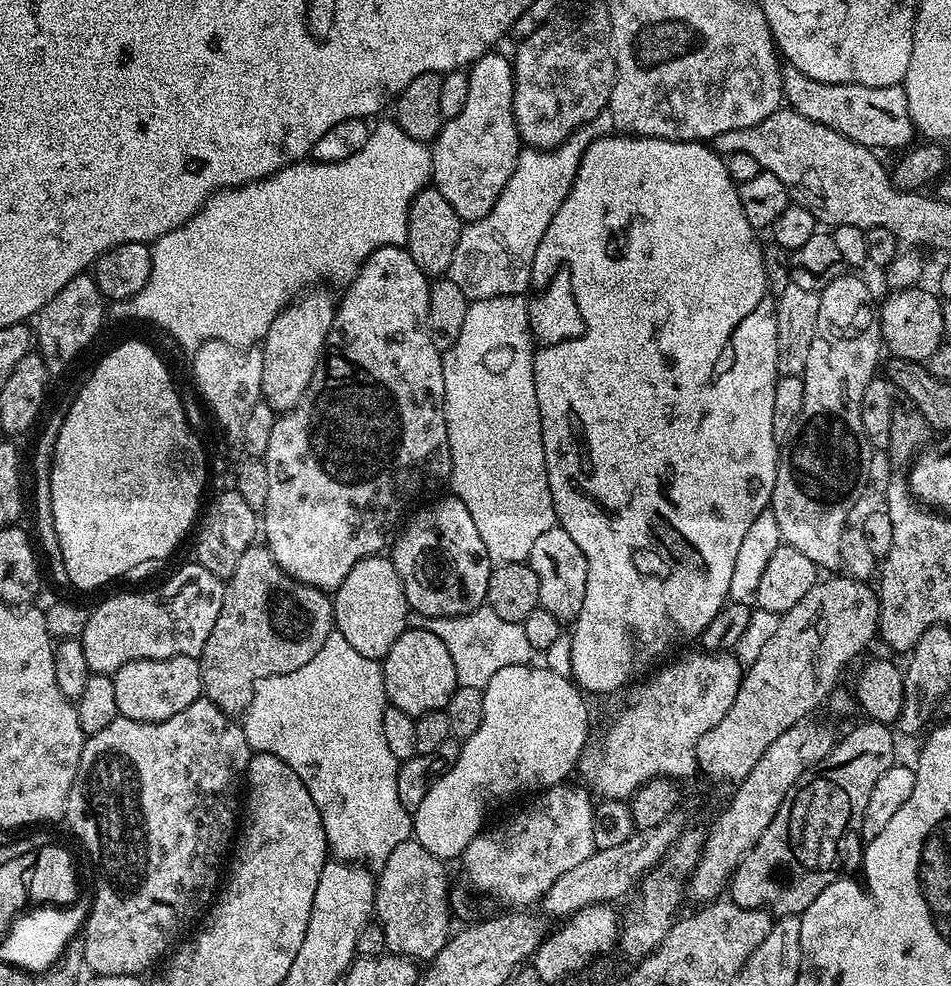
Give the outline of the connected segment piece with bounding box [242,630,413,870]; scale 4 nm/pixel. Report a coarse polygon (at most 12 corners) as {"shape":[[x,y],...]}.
{"shape":[[333,630],[256,685],[253,753],[302,778],[331,855],[413,835],[381,661]]}

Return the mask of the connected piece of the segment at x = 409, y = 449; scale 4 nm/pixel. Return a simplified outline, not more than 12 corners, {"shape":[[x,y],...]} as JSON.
{"shape":[[374,250],[262,458],[336,589],[452,474],[429,277]]}

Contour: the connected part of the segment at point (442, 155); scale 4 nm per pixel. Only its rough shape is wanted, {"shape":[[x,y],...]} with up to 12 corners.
{"shape":[[512,60],[467,69],[431,183],[461,221],[498,202],[520,157]]}

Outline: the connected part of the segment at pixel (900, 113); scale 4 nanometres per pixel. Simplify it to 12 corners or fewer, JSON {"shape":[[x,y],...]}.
{"shape":[[789,63],[793,112],[873,150],[913,143],[903,87],[823,84]]}

